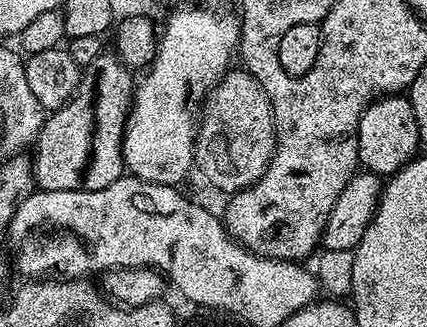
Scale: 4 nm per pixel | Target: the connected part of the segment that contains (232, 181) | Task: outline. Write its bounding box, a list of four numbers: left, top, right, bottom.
[193,67,277,195]

